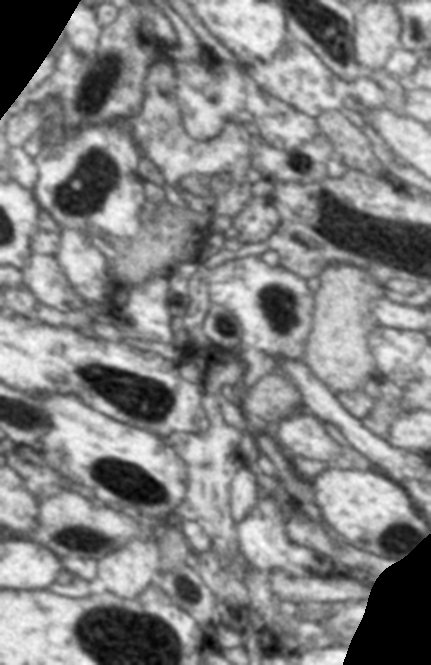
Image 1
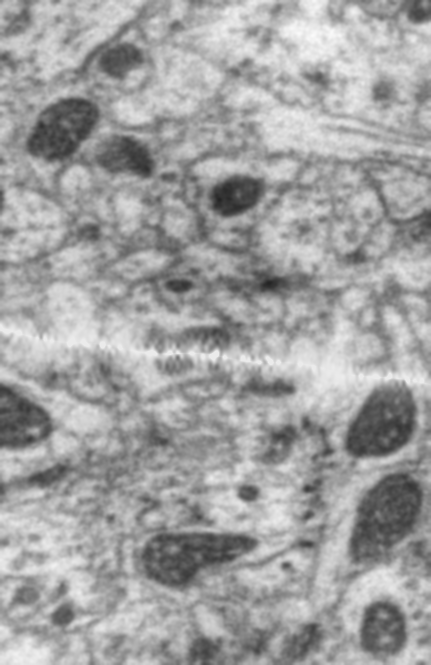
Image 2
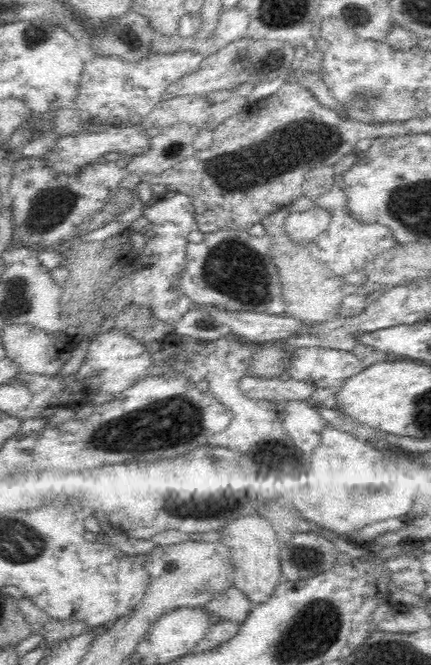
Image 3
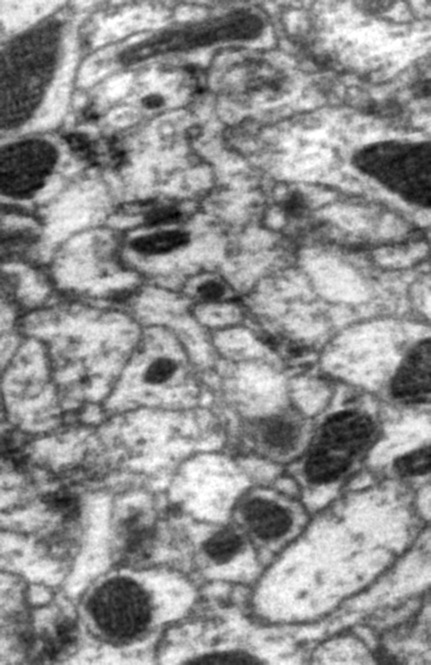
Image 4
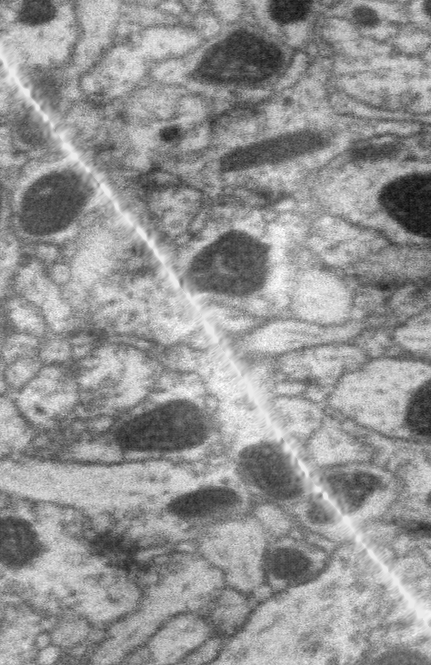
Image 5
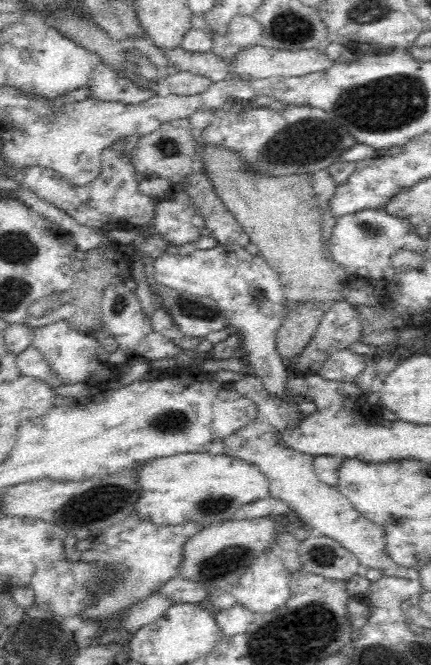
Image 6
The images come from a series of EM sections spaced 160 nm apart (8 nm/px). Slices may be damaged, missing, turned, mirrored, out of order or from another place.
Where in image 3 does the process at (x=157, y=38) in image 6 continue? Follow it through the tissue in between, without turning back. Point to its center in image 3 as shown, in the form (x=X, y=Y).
(x=163, y=0)

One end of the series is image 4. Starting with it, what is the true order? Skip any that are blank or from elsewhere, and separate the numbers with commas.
4, 2, 5, 3, 1, 6

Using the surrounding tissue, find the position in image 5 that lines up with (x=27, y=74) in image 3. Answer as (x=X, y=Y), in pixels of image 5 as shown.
(x=28, y=60)

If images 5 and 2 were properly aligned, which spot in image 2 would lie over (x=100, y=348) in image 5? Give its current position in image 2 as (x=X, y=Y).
(x=308, y=275)

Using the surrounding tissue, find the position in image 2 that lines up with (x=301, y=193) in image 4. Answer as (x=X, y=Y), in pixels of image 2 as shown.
(x=102, y=389)

